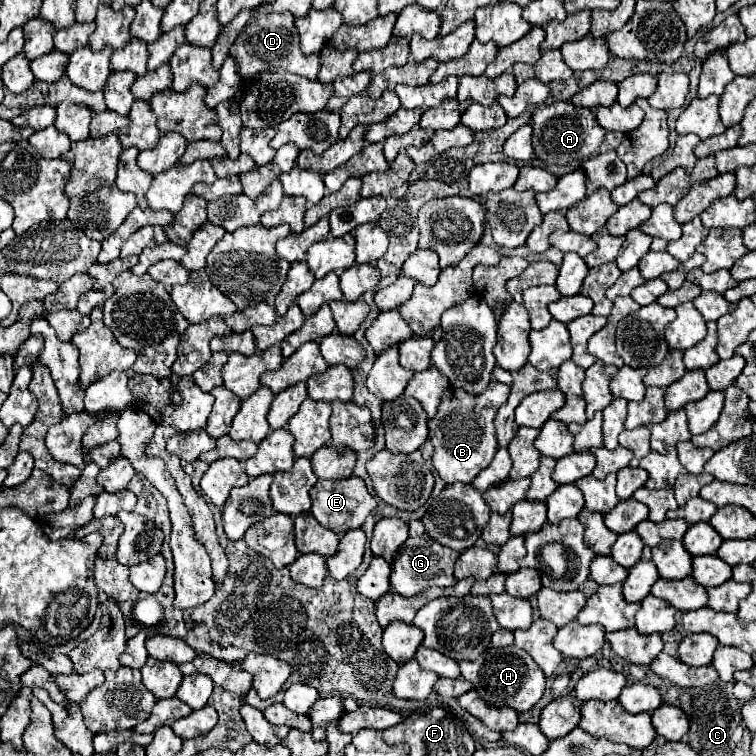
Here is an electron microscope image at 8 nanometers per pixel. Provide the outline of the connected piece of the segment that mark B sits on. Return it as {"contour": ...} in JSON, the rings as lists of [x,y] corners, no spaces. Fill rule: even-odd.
{"contour":[[[492,381],[482,395],[466,395],[454,387],[442,395],[442,407],[438,409],[438,415],[428,423],[428,427],[430,441],[434,445],[432,465],[446,485],[472,483],[476,475],[488,467],[490,459],[498,451],[492,421],[496,411],[506,403],[508,395],[510,387],[498,381]]]}

